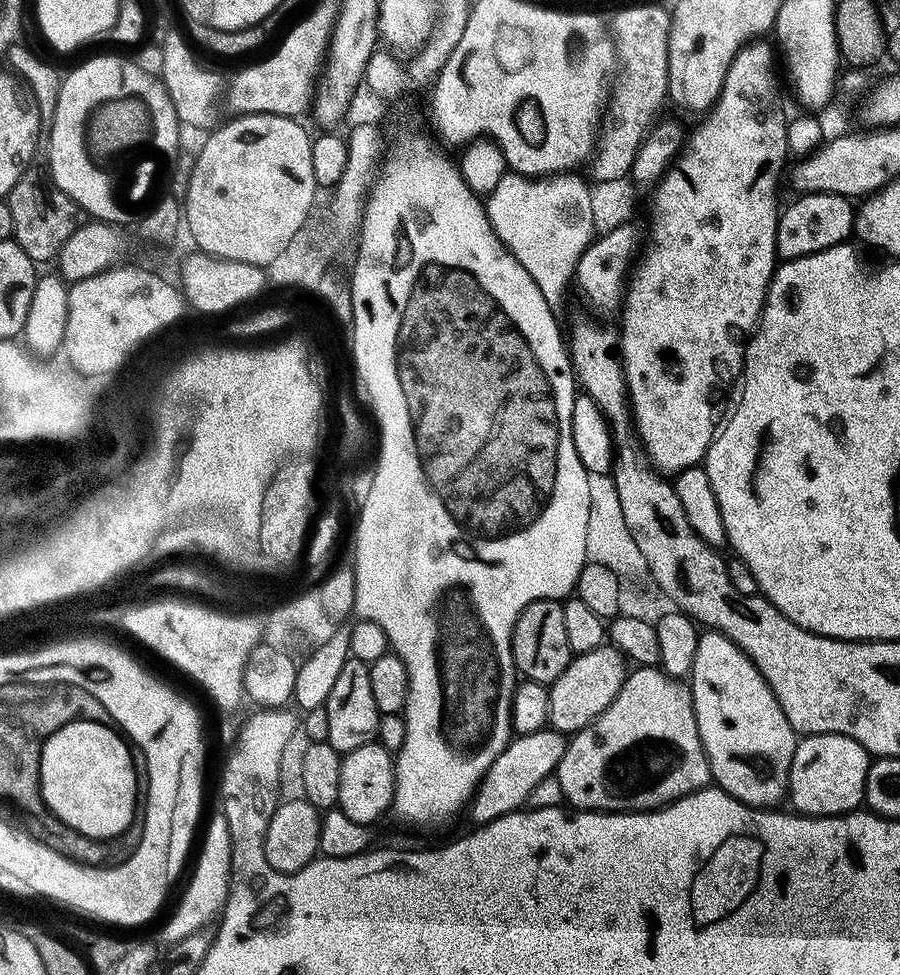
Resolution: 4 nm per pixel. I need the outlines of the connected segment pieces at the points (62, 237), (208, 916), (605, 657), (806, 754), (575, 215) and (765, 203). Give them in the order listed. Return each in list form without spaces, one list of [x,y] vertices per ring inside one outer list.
[[[30,166],[18,178],[14,190],[6,197],[10,206],[10,214],[14,214],[14,239],[16,245],[25,252],[32,263],[43,266],[47,260],[55,261],[62,246],[66,245],[66,240],[70,238],[82,223],[82,210],[54,183],[49,169],[41,166]]]
[[[223,815],[216,817],[208,824],[204,832],[204,841],[200,844],[200,857],[196,860],[196,869],[172,912],[172,917],[160,928],[160,936],[167,942],[175,942],[194,934],[200,928],[208,928],[223,913],[225,904],[228,903],[230,881],[232,879],[232,839],[228,823]]]
[[[611,646],[573,655],[566,670],[562,670],[562,674],[558,674],[558,678],[548,688],[548,724],[555,731],[565,734],[581,732],[603,714],[610,702],[614,702],[629,671],[630,664],[624,653]]]
[[[833,732],[821,736],[805,736],[794,750],[794,758],[788,771],[787,799],[792,799],[791,807],[797,813],[806,816],[842,816],[846,812],[855,812],[864,804],[869,763],[868,751],[858,742],[854,742],[854,738]]]
[[[513,172],[504,174],[485,201],[487,218],[496,237],[522,263],[546,298],[556,319],[563,317],[564,290],[575,275],[581,254],[593,242],[591,185],[574,172],[534,179]]]
[[[749,42],[741,48],[732,65],[728,67],[728,73],[716,103],[701,119],[705,120],[693,130],[692,137],[689,140],[687,137],[683,141],[682,151],[668,171],[656,181],[654,185],[656,193],[652,196],[652,245],[645,252],[643,249],[639,253],[626,281],[622,311],[619,313],[621,316],[620,324],[618,323],[618,355],[620,363],[624,365],[624,385],[628,387],[635,435],[651,467],[661,474],[675,474],[687,468],[695,468],[708,455],[708,447],[711,446],[718,432],[718,420],[716,424],[715,418],[712,417],[712,399],[723,390],[723,384],[730,383],[735,376],[737,379],[743,373],[746,341],[755,333],[760,323],[760,314],[764,311],[764,298],[768,295],[768,284],[778,267],[776,191],[780,188],[780,180],[782,184],[786,165],[790,160],[787,144],[788,119],[783,116],[782,112],[782,92],[780,92],[779,82],[776,81],[778,60],[777,57],[776,60],[772,57],[773,45],[760,43],[764,42]]]

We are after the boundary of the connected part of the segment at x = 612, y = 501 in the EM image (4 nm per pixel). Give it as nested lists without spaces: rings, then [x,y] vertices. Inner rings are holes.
[[[589,472],[587,482],[590,493],[590,519],[587,522],[587,546],[593,561],[609,566],[617,574],[619,582],[618,606],[620,615],[638,618],[639,621],[656,623],[671,611],[667,597],[655,592],[649,582],[649,566],[642,550],[634,542],[629,527],[626,526],[625,514],[618,497],[615,477],[608,472]],[[647,582],[647,583],[646,583]]]

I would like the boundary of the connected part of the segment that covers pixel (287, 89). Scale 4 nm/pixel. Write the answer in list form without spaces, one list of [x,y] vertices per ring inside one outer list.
[[[320,4],[305,20],[300,20],[292,29],[283,33],[284,41],[273,56],[244,68],[226,88],[228,108],[232,114],[261,112],[275,116],[299,117],[311,105],[317,79],[328,55],[328,44],[332,41],[332,27],[336,25],[338,8],[333,4]]]

